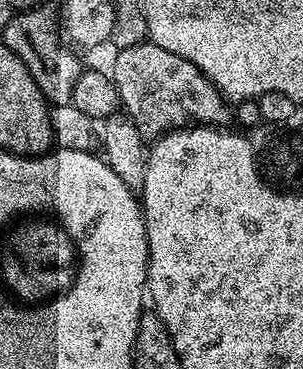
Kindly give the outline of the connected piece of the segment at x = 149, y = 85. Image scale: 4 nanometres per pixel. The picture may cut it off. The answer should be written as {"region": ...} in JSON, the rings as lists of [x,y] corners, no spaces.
{"region":[[[147,41],[140,45],[130,45],[124,50],[117,50],[115,56],[110,76],[118,90],[119,102],[145,140],[152,141],[168,131],[187,125],[222,127],[226,125],[228,119],[231,120],[232,109],[221,90],[190,61],[180,57],[178,52],[163,49]]]}

